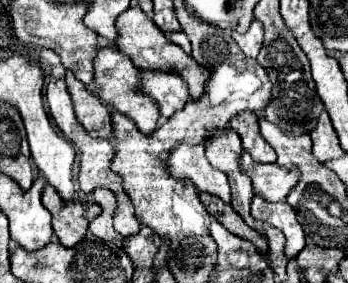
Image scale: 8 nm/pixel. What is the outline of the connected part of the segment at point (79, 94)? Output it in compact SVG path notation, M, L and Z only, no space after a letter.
M70 71L66 73L66 85L72 95L74 113L78 123L86 129L90 137L102 137L112 141L112 117L108 107L104 107L98 99L92 99L90 91L84 83L80 83Z

